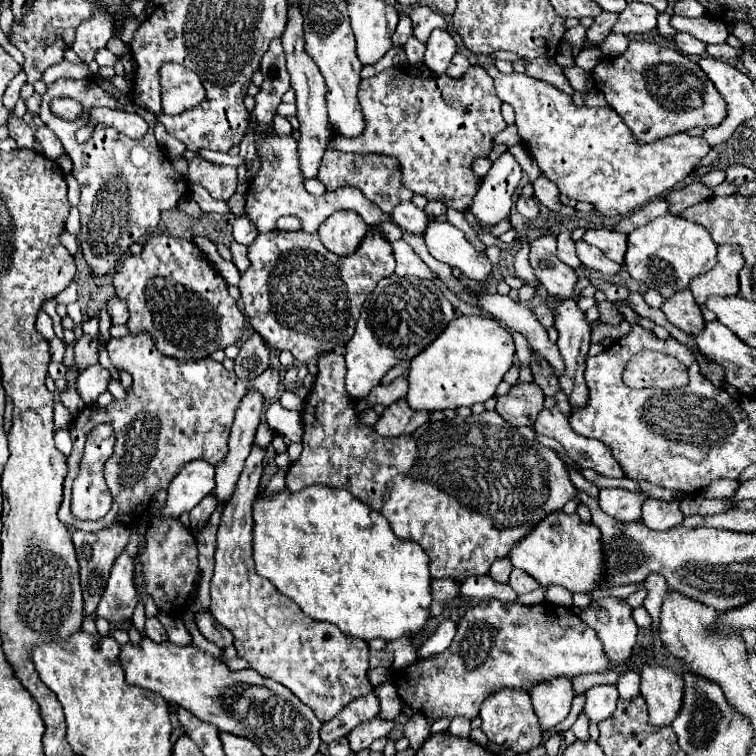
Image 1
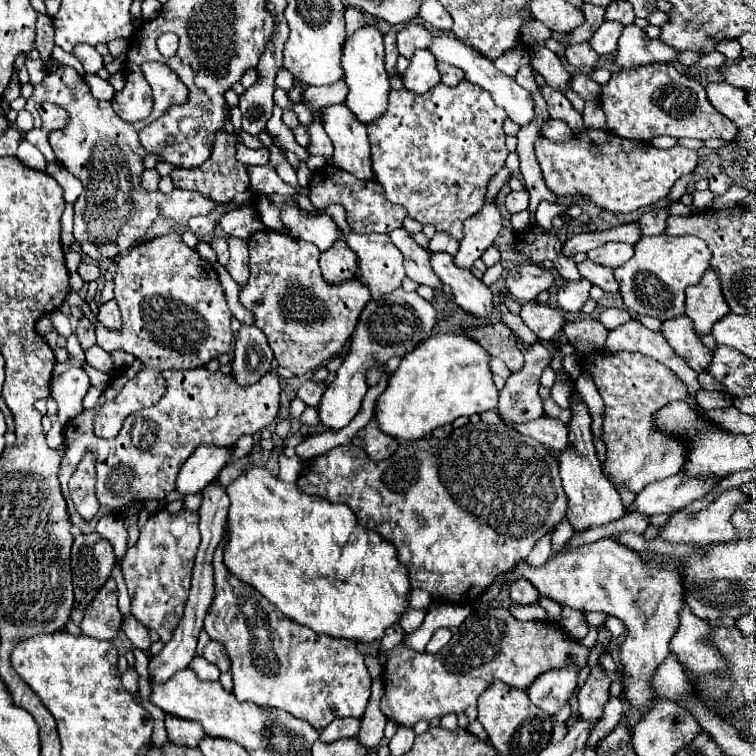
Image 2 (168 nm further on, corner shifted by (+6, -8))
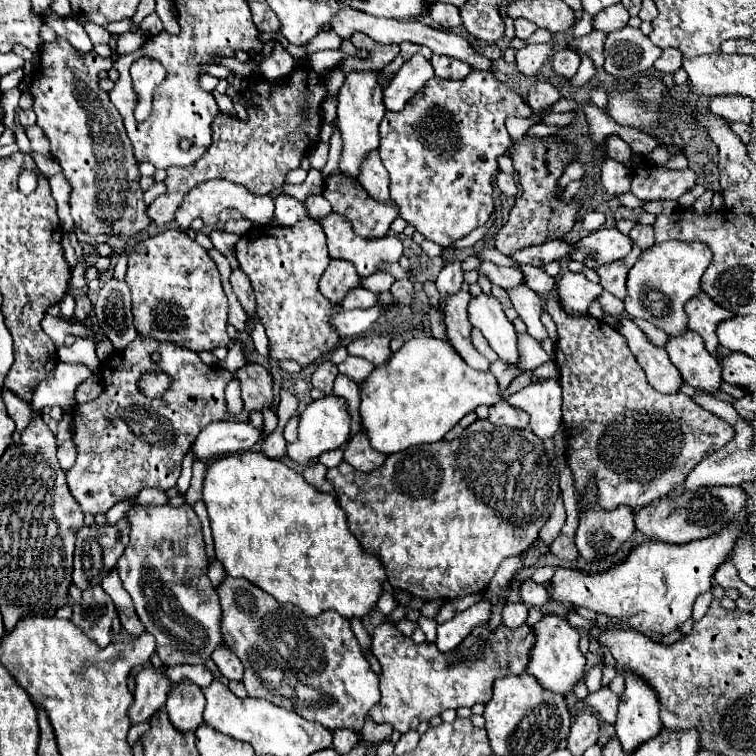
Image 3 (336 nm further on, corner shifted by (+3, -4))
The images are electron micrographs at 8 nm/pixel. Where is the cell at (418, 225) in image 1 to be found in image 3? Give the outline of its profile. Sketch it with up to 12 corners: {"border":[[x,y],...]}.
{"border":[[471,294],[445,298],[447,340],[475,370],[489,361],[469,342]]}

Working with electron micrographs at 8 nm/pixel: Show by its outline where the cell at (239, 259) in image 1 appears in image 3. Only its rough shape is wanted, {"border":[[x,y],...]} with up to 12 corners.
{"border":[[225,230],[209,234],[213,246],[221,254],[233,252],[237,234]]}

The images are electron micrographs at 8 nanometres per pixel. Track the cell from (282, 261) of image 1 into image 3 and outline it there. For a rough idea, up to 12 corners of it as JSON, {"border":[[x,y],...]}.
{"border":[[313,220],[253,226],[235,246],[269,358],[301,368],[335,350],[335,312],[371,308],[357,286],[333,306]]}

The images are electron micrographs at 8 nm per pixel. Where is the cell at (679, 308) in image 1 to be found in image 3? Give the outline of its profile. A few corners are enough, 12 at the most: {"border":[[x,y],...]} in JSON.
{"border":[[685,330],[665,350],[687,384],[735,402],[719,392],[719,360],[699,334]]}

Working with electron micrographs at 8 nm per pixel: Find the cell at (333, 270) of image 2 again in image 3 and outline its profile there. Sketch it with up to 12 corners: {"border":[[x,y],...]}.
{"border":[[331,260],[319,288],[331,302],[341,302],[359,286],[355,266]]}

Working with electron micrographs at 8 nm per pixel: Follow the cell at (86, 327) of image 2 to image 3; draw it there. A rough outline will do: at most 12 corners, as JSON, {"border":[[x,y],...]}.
{"border":[[87,296],[75,300],[75,318],[83,324],[91,316]]}

